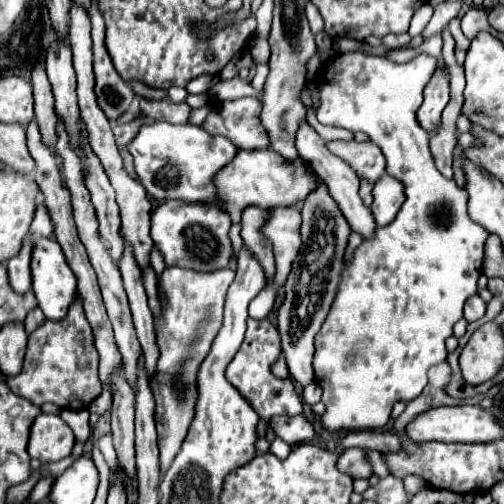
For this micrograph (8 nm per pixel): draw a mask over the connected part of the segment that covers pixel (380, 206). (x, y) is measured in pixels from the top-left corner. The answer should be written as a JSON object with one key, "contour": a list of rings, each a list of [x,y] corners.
{"contour":[[[382,175],[378,179],[378,183],[374,185],[374,203],[370,205],[370,209],[374,207],[374,219],[378,227],[388,225],[390,221],[394,221],[396,213],[400,211],[402,203],[404,203],[404,189],[402,183],[396,181],[390,175]]]}

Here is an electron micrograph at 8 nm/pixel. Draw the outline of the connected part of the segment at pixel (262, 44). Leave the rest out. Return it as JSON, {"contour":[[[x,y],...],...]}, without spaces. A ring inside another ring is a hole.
{"contour":[[[256,39],[254,47],[250,50],[253,61],[256,64],[265,63],[270,57],[270,46],[266,39]]]}

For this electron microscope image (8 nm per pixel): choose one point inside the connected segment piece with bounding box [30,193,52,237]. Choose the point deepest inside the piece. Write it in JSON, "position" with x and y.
{"position":[41,226]}

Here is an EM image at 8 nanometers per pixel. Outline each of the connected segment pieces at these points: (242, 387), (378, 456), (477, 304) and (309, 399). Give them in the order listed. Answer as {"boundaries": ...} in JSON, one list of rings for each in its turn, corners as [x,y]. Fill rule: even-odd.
{"boundaries":[[[[248,319],[244,343],[226,369],[226,379],[254,407],[254,411],[260,417],[258,425],[262,425],[262,427],[266,427],[268,419],[274,415],[290,415],[292,417],[292,415],[302,413],[302,401],[300,401],[292,381],[290,379],[276,379],[272,375],[272,365],[276,363],[280,353],[282,353],[282,347],[280,347],[280,335],[278,335],[276,327],[268,319],[262,319],[262,321]]],[[[364,449],[364,453],[366,453],[366,459],[368,459],[370,465],[372,465],[372,473],[378,475],[380,479],[386,477],[386,475],[388,475],[388,469],[386,469],[386,463],[384,463],[382,453],[380,453],[380,451],[374,451],[374,449]]],[[[478,295],[470,297],[470,299],[466,301],[466,305],[464,305],[464,319],[466,319],[468,323],[478,321],[478,319],[484,315],[484,307],[486,307],[486,303],[484,303]]],[[[308,383],[302,391],[302,399],[308,403],[308,405],[314,405],[318,403],[322,397],[322,387],[318,383]]]]}

